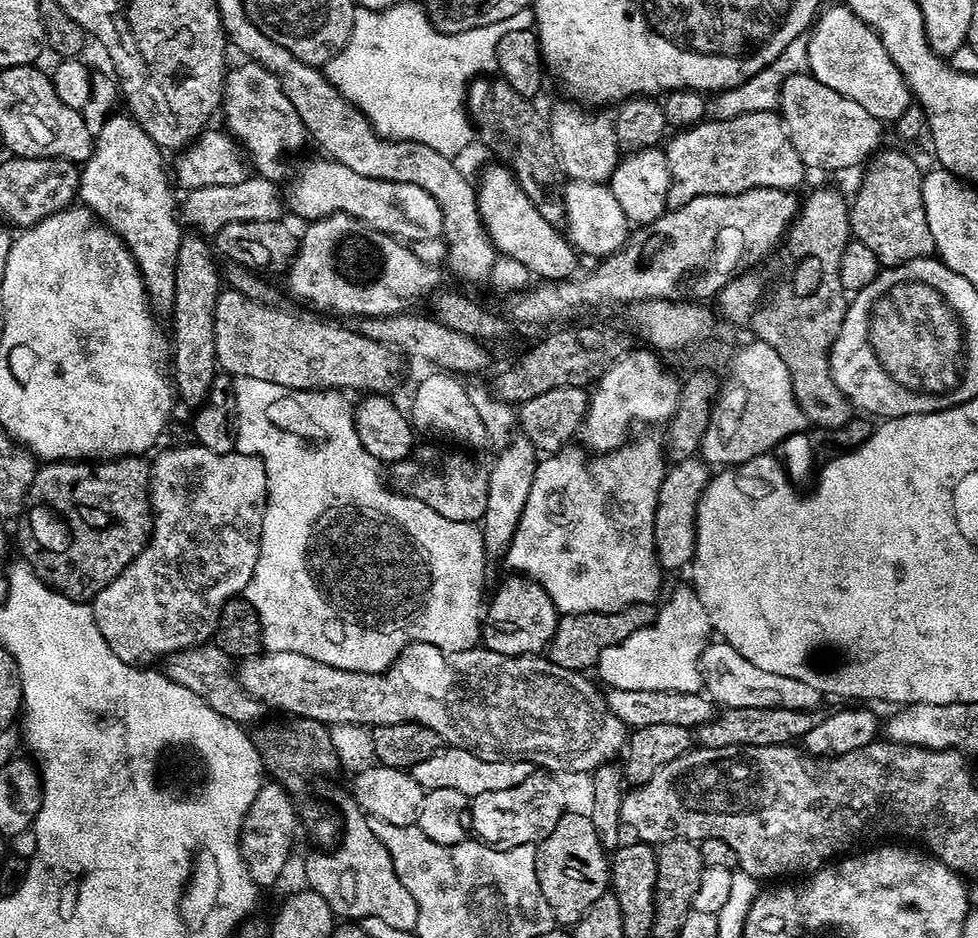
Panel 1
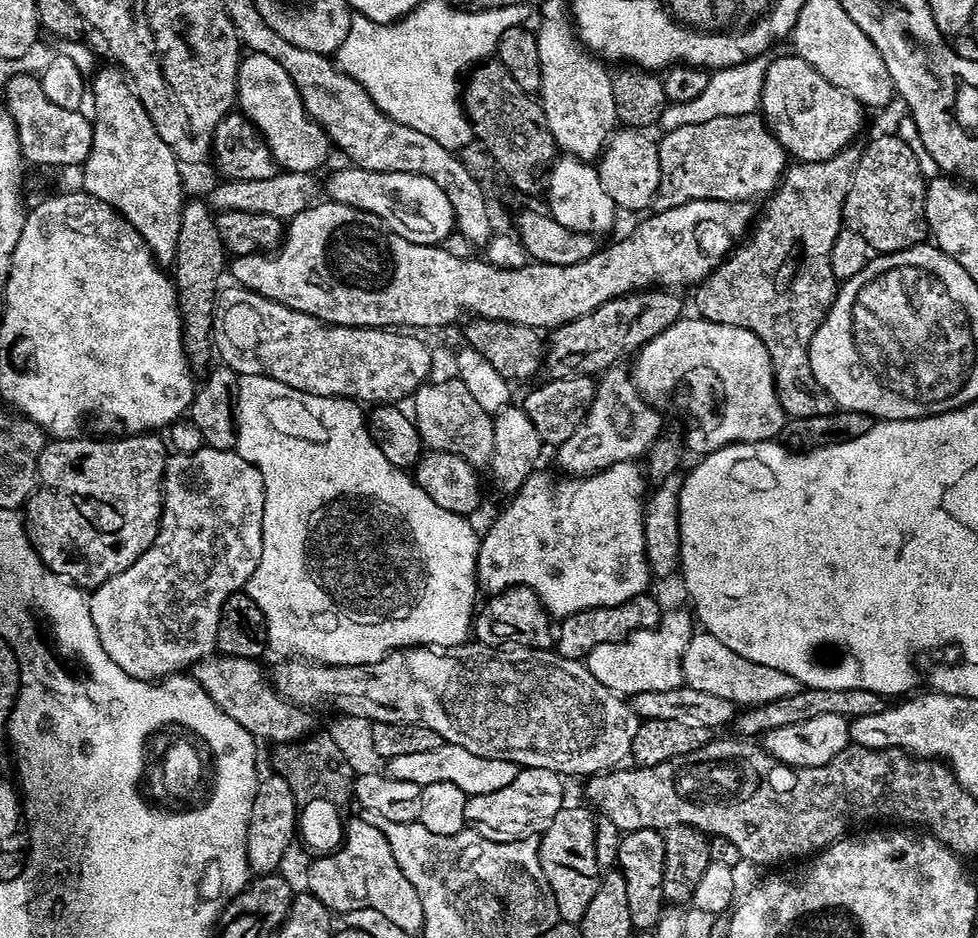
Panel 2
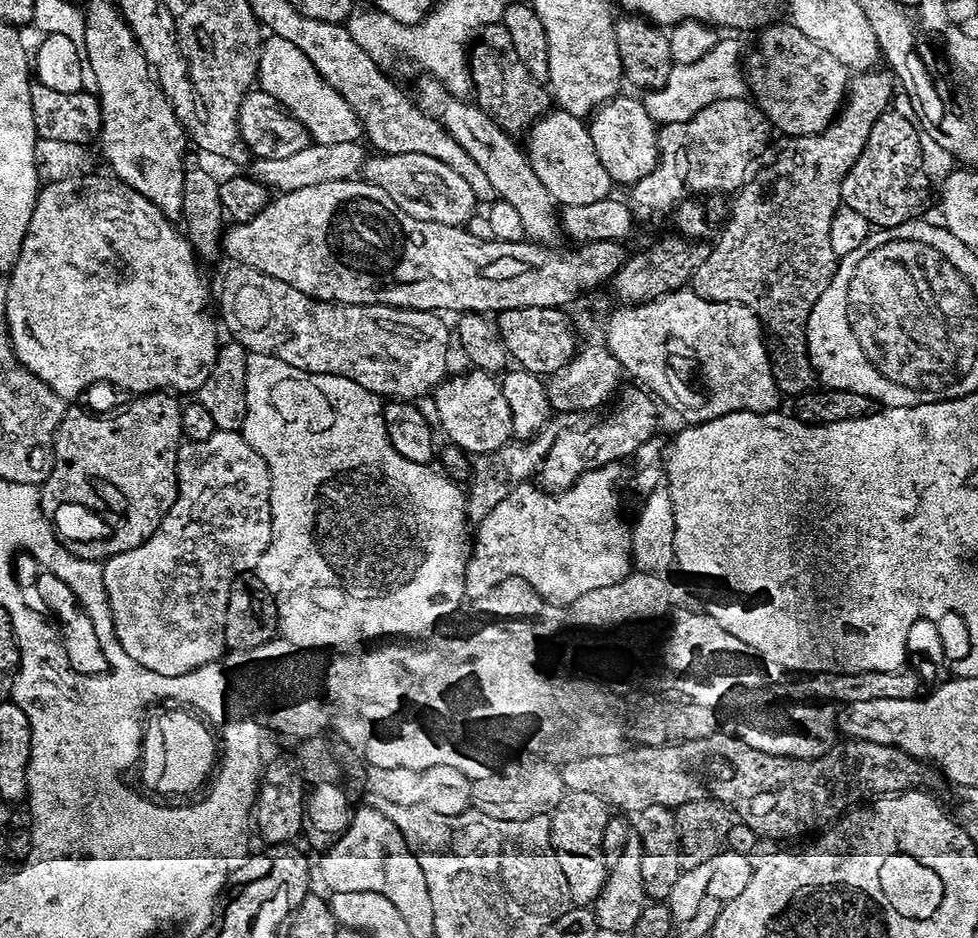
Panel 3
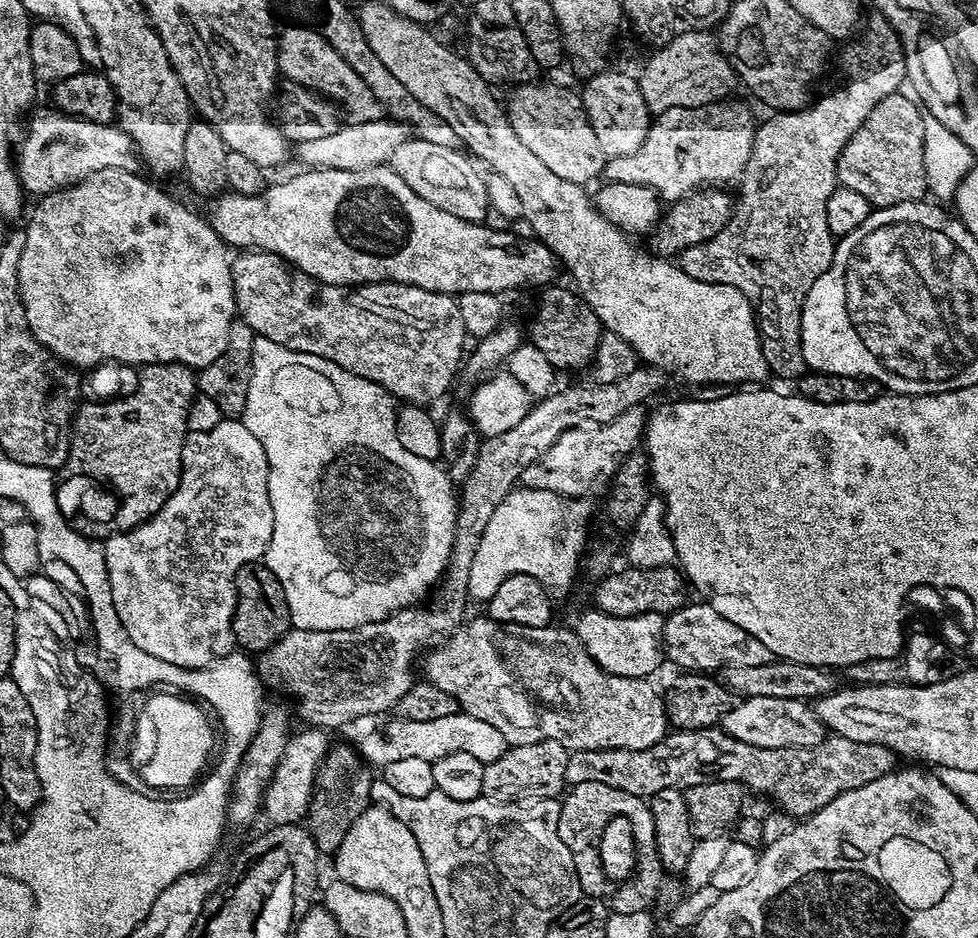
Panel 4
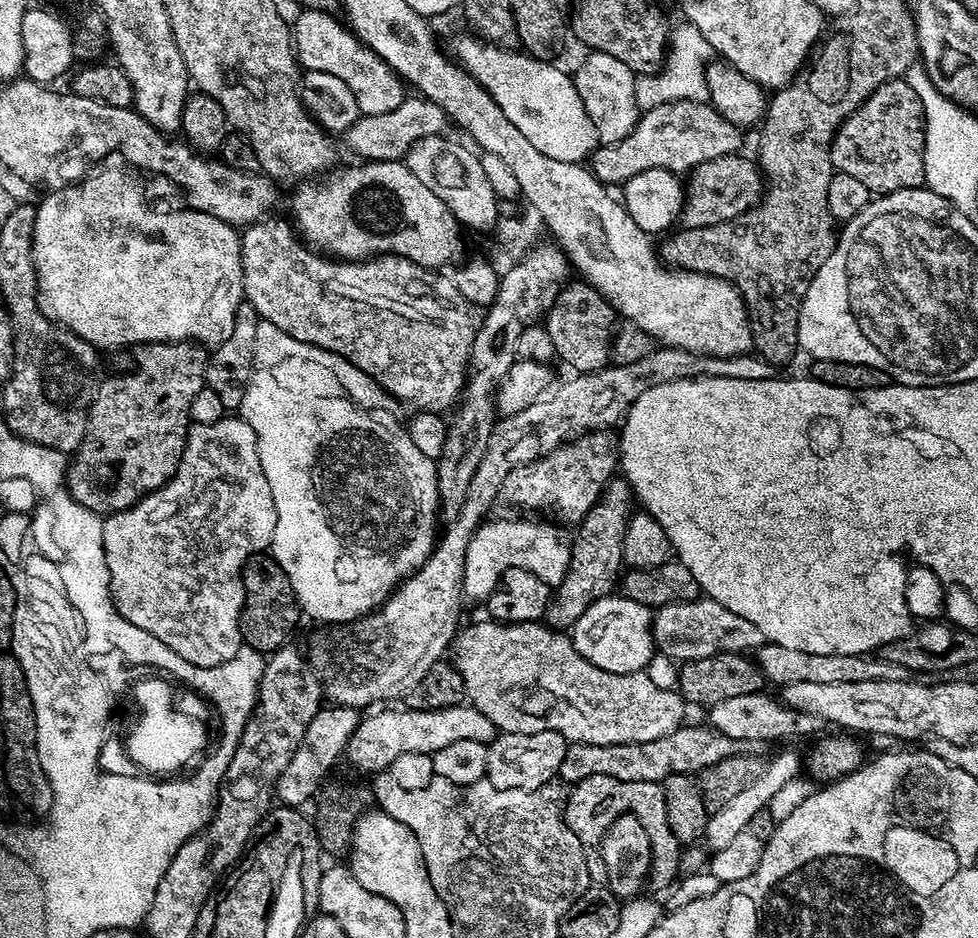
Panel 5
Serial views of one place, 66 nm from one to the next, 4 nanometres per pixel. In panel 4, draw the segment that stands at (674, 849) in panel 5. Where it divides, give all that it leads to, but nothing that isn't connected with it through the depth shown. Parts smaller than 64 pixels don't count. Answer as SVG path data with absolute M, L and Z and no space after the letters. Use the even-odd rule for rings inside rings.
M580 782L571 785L559 803L558 834L562 842L569 847L574 858L575 873L578 874L581 893L585 897L601 897L608 887L604 876L601 859L598 858L598 846L601 844L602 833L611 816L625 816L634 826L635 838L638 841L637 860L642 862L640 872L640 906L645 904L648 909L653 907L655 895L666 879L666 869L656 853L656 835L651 805L638 795L617 787L607 786L602 782Z

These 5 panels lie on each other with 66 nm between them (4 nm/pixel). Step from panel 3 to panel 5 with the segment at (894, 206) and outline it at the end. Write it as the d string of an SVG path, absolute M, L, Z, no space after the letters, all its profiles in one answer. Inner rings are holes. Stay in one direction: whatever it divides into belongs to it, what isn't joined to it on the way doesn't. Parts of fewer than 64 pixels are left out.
M901 78L884 83L840 125L832 140L833 167L853 175L871 193L889 195L901 188L924 186L925 138L924 106L917 90Z

